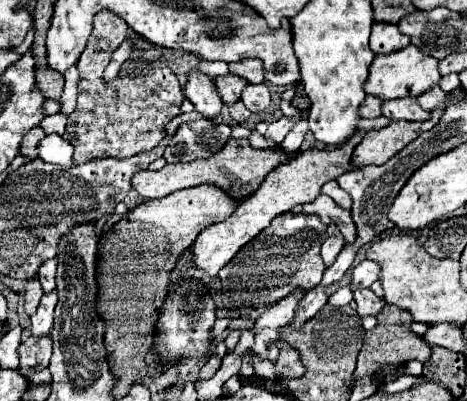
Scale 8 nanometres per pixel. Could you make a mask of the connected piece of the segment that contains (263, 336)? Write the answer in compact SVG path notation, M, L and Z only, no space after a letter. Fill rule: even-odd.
M263 329L263 331L259 331L257 335L255 335L255 347L253 349L249 349L247 353L245 353L245 357L249 359L249 353L251 351L259 351L261 355L267 355L269 359L275 359L277 357L277 347L269 347L267 343L271 343L271 341L275 341L275 339L281 339L279 337L279 329Z

